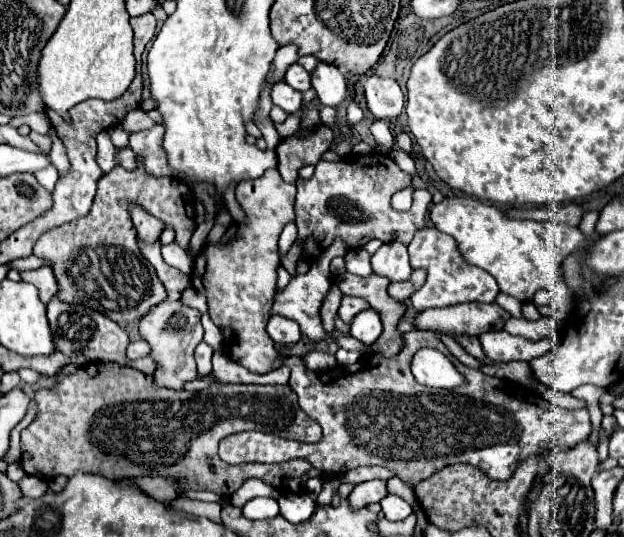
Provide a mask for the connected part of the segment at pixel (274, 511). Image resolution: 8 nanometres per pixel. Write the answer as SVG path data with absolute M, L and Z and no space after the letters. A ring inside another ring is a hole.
M256 497L242 507L248 519L272 519L278 515L278 501L272 497Z

